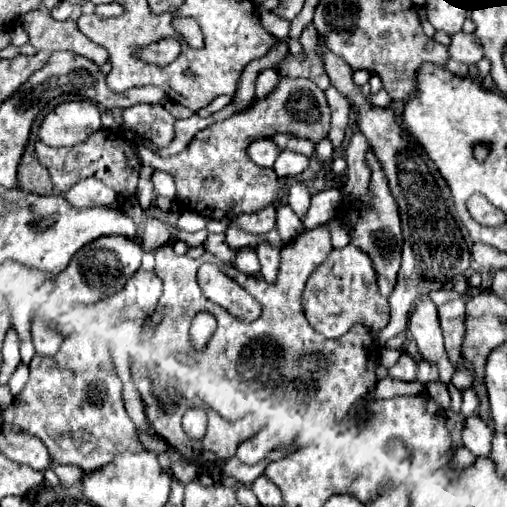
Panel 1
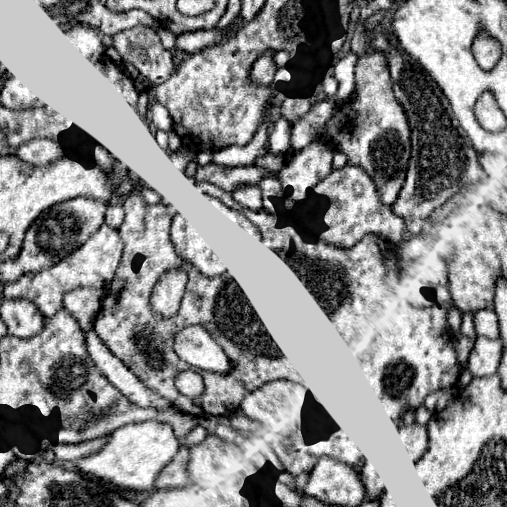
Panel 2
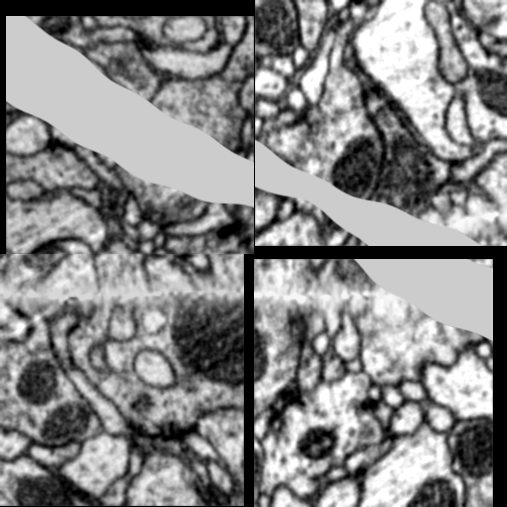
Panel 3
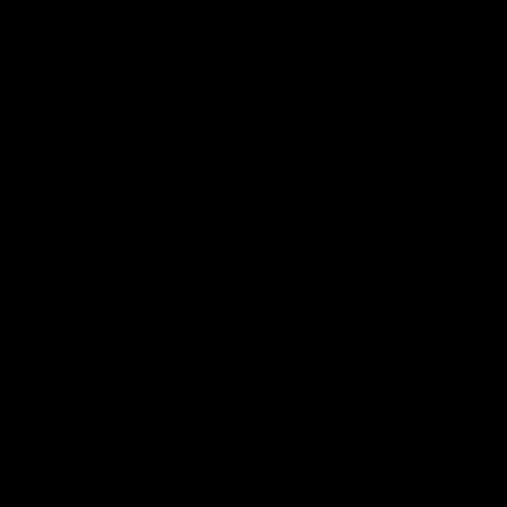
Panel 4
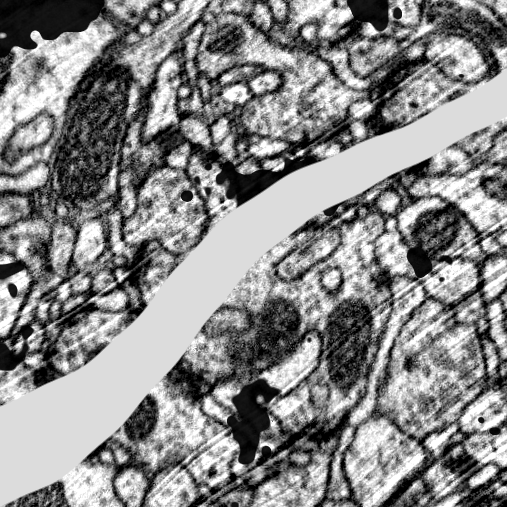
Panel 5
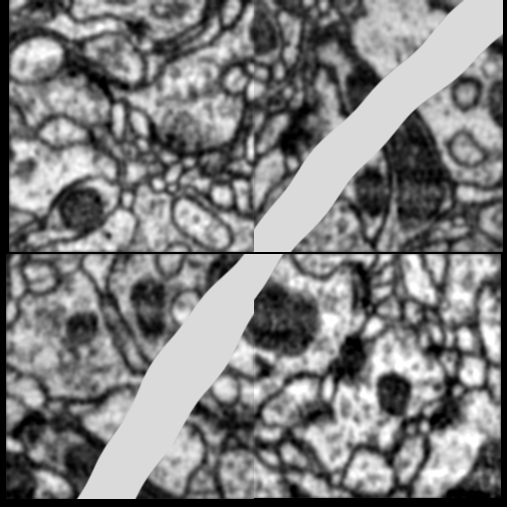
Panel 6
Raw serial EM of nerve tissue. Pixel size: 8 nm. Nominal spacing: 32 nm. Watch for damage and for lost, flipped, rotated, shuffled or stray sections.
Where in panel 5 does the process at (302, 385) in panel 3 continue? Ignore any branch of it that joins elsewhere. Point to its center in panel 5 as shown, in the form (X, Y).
(103, 282)

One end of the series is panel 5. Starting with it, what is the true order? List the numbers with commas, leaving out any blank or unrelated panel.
5, 1, 6, 2, 3

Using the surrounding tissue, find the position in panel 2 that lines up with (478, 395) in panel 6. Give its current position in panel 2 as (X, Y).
(486, 383)

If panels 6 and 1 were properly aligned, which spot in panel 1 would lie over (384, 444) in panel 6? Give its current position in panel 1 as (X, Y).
(366, 490)

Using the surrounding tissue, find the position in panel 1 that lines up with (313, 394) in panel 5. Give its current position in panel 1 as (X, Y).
(201, 422)

